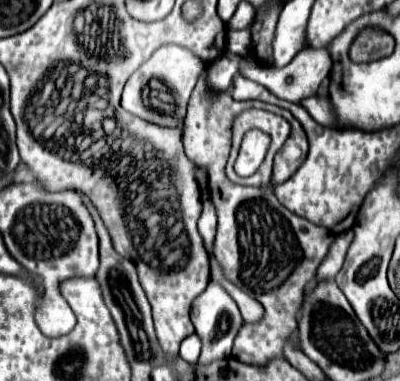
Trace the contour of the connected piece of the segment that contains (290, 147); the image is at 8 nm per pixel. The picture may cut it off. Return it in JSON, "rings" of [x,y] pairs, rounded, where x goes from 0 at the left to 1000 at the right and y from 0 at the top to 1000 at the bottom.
{"rings":[[[665,273],[665,289],[670,294],[685,294],[705,310],[715,310],[730,331],[725,341],[725,357],[720,367],[710,373],[710,383],[690,399],[690,436],[685,436],[685,478],[710,478],[720,472],[740,446],[745,436],[760,425],[765,415],[765,399],[770,399],[770,367],[765,367],[765,352],[750,331],[750,320],[720,294],[720,289],[705,289],[695,278],[680,278],[680,273]]]}

